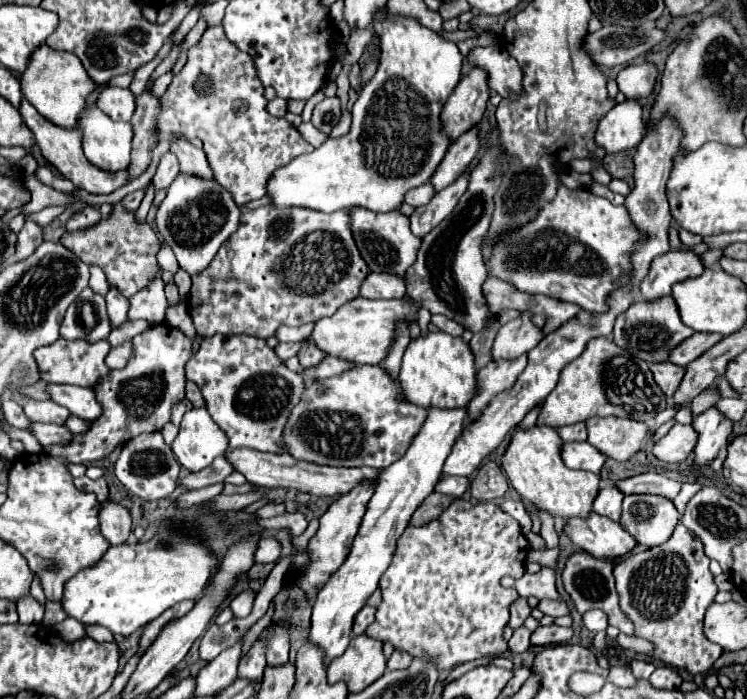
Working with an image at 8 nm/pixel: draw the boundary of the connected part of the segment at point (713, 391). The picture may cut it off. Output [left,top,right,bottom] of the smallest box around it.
[691,387,721,417]

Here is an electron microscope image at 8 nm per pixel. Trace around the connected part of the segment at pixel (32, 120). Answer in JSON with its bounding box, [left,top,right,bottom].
[19,98,127,194]

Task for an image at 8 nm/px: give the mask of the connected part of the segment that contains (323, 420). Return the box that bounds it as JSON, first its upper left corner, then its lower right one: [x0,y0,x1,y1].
[285,364,425,468]

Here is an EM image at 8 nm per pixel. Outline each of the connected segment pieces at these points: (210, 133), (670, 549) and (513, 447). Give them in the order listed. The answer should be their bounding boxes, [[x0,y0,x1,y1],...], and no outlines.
[[159,24,313,206],[613,524,723,676],[501,424,601,520]]

